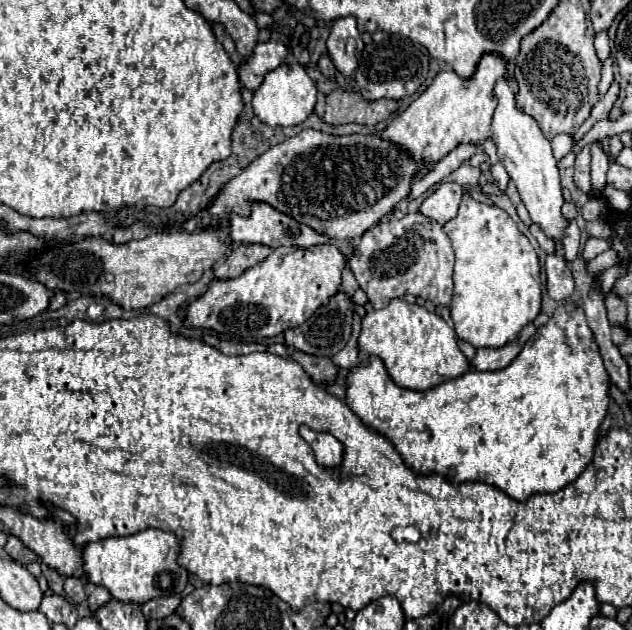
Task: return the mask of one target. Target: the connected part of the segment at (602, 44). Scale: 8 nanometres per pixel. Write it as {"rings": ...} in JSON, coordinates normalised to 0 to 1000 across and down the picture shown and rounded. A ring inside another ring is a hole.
{"rings":[[[953,48],[953,51],[946,51],[943,54],[943,86],[946,86],[946,92],[956,98],[959,92],[962,92],[962,86],[965,86],[965,60],[962,60],[962,51],[959,48]]]}

